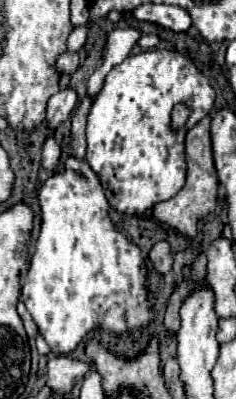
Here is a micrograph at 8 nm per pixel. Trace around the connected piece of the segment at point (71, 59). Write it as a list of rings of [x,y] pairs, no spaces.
[[[63,52],[57,60],[57,70],[63,74],[73,74],[73,70],[77,70],[80,64],[79,54],[77,52]]]

